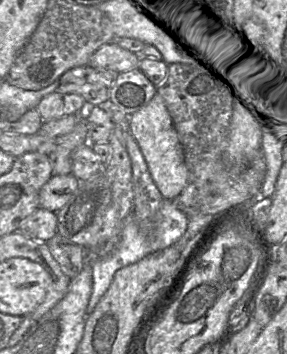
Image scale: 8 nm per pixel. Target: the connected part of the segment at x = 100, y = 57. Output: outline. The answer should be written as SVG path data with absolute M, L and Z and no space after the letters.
M109 42L101 45L93 53L88 64L119 73L130 69L138 69L139 58L140 56L135 53L121 48L114 42Z

